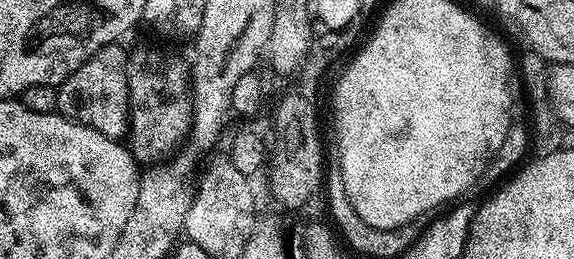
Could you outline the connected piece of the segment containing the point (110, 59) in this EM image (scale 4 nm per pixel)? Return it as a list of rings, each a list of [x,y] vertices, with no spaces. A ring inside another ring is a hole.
[[[118,44],[97,47],[93,58],[89,58],[83,66],[69,71],[63,77],[66,79],[62,86],[57,87],[57,113],[66,118],[77,119],[104,136],[122,140],[127,137],[130,129],[130,97],[120,47]]]

